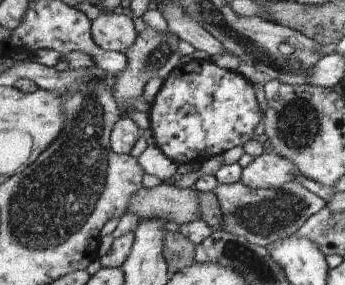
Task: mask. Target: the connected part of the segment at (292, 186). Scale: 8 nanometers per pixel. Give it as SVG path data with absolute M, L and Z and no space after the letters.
M241 181L221 184L214 192L224 210L224 230L259 246L269 246L293 236L305 223L327 207L328 202L293 181L281 188L249 188Z

